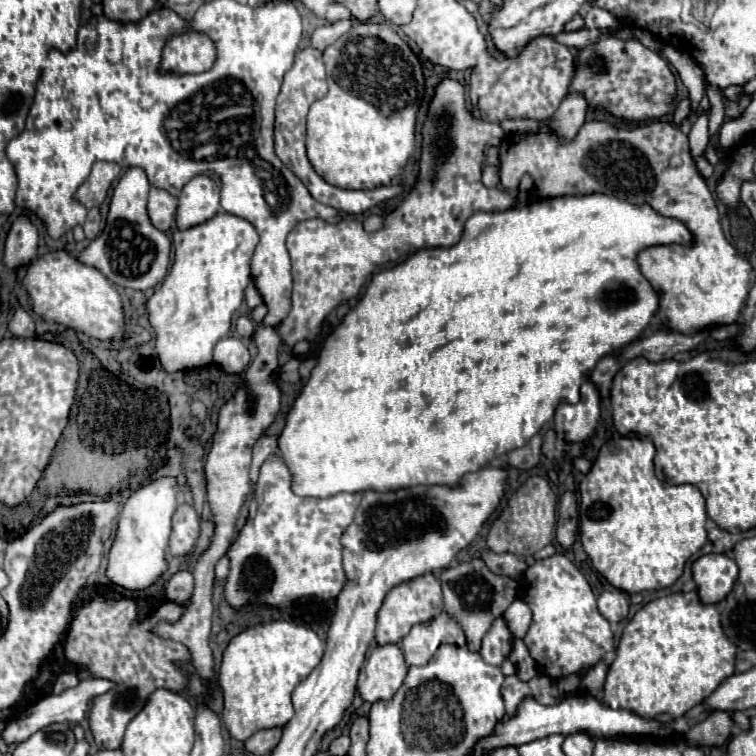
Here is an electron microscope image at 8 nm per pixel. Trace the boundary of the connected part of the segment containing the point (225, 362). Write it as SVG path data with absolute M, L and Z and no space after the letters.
M224 337L214 347L214 363L226 373L242 373L250 363L250 353L236 337Z

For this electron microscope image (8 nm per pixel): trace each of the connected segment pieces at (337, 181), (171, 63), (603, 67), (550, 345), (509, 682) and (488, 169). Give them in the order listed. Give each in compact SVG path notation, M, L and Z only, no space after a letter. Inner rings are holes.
M360 23L324 51L328 93L308 111L306 149L314 171L342 189L390 185L416 149L416 111L424 93L420 59L390 25Z
M188 31L180 37L174 37L164 47L162 69L174 73L202 73L212 67L214 57L216 49L206 35Z
M602 33L592 45L576 49L576 71L570 79L570 93L582 93L592 109L604 109L616 119L650 121L672 111L676 99L676 77L660 53L644 47L638 39L620 39Z
M592 193L592 195L580 195L580 197L574 197L574 195L564 195L564 197L548 197L548 199L538 199L536 203L528 205L528 207L512 207L512 209L506 209L506 211L500 211L500 213L484 213L484 211L478 211L478 213L472 213L464 225L464 231L462 231L462 239L450 247L450 249L422 249L422 251L416 251L414 255L410 255L406 261L398 263L394 269L386 269L386 271L380 271L372 277L368 289L366 289L366 295L360 299L360 303L344 317L344 321L338 325L338 329L334 329L334 333L328 335L328 339L324 341L322 345L322 351L320 351L320 357L318 357L318 365L312 369L312 375L308 379L308 383L304 385L302 393L298 395L298 399L294 401L288 417L286 417L286 427L278 439L278 445L280 445L280 453L282 453L282 459L284 463L290 467L292 475L294 475L294 481L292 481L292 489L296 495L302 495L302 497L332 497L336 493L356 493L356 491L394 491L394 489L404 489L404 487L414 487L414 485L456 485L460 481L462 475L466 473L472 473L472 471L478 471L482 469L488 461L492 461L494 457L498 455L504 455L508 451L512 451L514 447L522 447L524 443L528 443L530 437L534 437L540 427L544 423L548 423L552 417L554 417L554 409L560 405L560 403L578 403L580 399L580 385L590 377L590 371L594 369L594 365L598 363L598 359L602 359L602 355L612 355L616 353L618 349L626 347L628 341L634 341L642 335L642 331L648 327L652 315L658 311L658 293L652 289L652 285L648 283L648 279L640 273L640 267L638 267L638 253L646 247L652 247L652 245L672 245L672 243L678 243L678 245L692 245L694 237L692 233L688 231L688 227L684 223L680 223L678 219L672 219L672 217L664 217L660 213L656 213L652 207L648 207L648 203L642 203L642 205L632 205L628 203L626 199L618 199L618 197L612 197L612 195L604 195L604 193Z
M510 675L506 677L504 685L502 685L502 697L506 703L506 715L512 717L518 709L518 705L530 695L530 685L528 681L520 681L518 675Z
M486 165L484 171L482 171L482 183L486 187L498 187L498 183L500 183L500 179L498 179L498 167Z

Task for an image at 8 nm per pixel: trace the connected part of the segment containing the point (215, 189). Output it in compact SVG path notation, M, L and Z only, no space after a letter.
M206 175L192 177L180 197L176 209L178 229L188 229L212 219L220 211L220 187Z

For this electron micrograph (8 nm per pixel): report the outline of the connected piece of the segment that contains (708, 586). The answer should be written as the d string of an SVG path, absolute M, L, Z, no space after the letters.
M722 553L702 555L692 563L692 579L704 605L720 603L732 589L738 577L734 559Z

